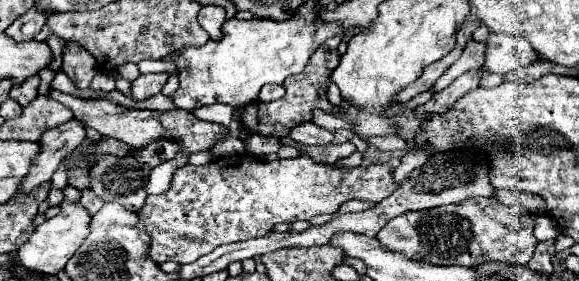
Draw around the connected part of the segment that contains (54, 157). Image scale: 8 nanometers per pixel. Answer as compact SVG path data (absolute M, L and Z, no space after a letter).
M71 118L69 122L47 130L39 140L41 152L39 160L35 160L35 172L27 176L27 184L23 184L21 192L31 192L31 188L49 182L53 172L59 168L61 160L69 152L73 152L83 140L85 140L85 126L77 118Z

